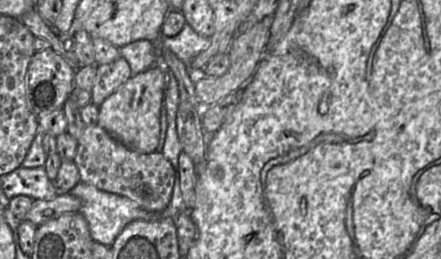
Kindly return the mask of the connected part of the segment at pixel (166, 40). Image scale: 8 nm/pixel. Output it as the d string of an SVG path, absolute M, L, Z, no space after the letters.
M185 24L179 34L161 37L161 45L170 49L182 61L195 77L205 75L203 69L194 69L193 60L211 45L211 39L196 32L189 24Z

